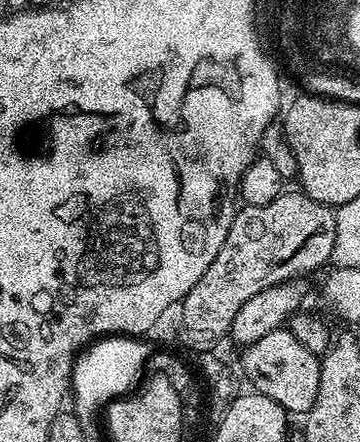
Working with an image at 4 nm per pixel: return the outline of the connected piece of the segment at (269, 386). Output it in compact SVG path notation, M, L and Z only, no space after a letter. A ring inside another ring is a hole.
M287 328L274 329L269 335L261 335L243 353L243 373L252 381L254 392L272 397L288 414L306 415L317 399L317 387L321 383L320 358L301 347Z

